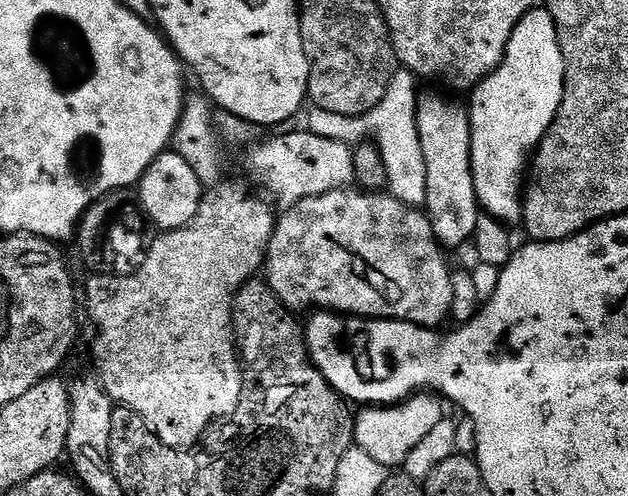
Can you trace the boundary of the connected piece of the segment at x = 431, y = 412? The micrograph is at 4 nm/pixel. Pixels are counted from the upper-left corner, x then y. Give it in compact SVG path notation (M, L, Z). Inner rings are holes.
M409 394L399 405L368 405L363 408L361 415L355 416L356 438L355 446L361 447L378 465L385 469L403 468L406 457L410 457L410 449L432 432L438 421L446 418L442 411L442 402L435 394Z

